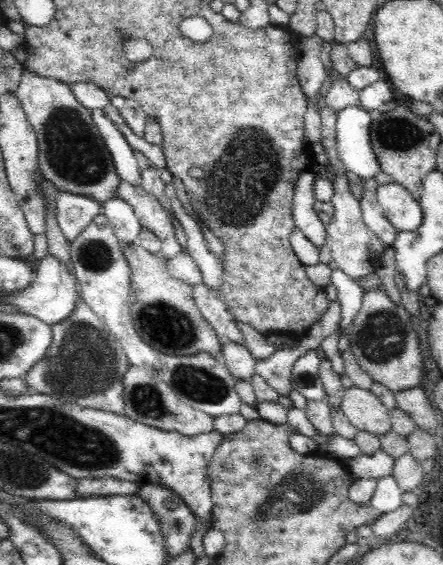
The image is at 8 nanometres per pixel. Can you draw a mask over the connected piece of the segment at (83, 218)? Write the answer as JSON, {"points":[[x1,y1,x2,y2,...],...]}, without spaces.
{"points":[[58,190,56,211,60,231,70,243,102,211,102,204,90,196]]}

